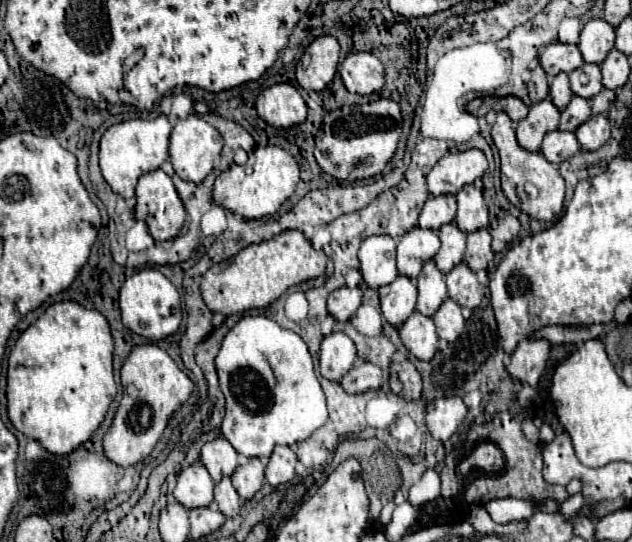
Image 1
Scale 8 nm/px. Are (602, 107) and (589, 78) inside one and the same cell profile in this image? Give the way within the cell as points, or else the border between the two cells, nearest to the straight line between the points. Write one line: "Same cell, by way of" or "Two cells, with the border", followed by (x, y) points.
Two cells, with the border (589, 100), (592, 99), (592, 97), (595, 97), (603, 88)

